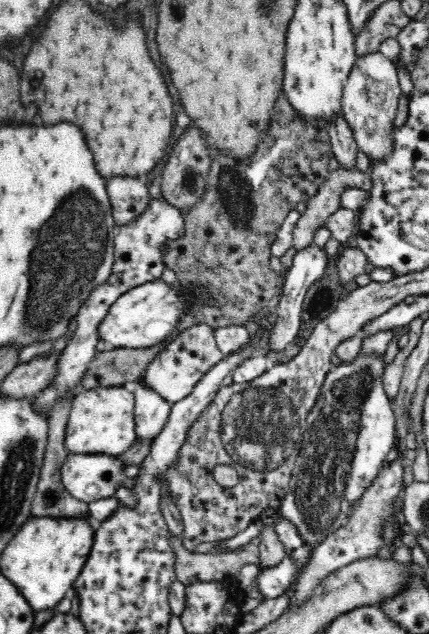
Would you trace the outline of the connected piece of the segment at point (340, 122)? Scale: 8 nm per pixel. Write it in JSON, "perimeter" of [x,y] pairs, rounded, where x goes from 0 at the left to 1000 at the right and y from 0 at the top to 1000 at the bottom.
{"perimeter":[[[797,177],[779,189],[769,189],[762,207],[767,208],[776,246],[788,254],[790,262],[807,268],[825,265],[837,233]]]}

